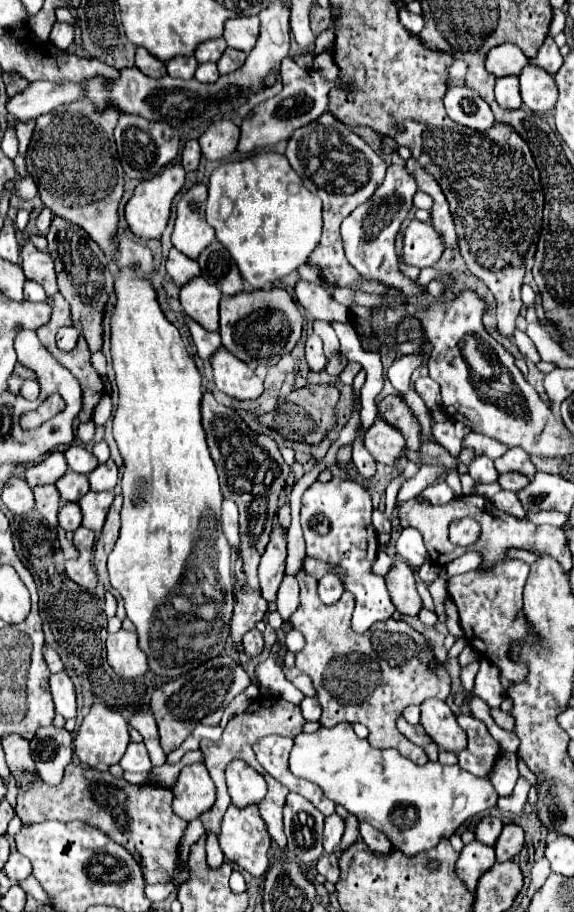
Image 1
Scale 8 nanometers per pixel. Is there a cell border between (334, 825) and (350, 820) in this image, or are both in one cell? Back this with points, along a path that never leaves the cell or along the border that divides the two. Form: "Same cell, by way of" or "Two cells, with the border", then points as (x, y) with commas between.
Two cells, with the border (334, 853), (336, 851), (336, 848), (338, 848), (341, 839), (343, 838), (345, 830), (344, 819), (336, 812)

